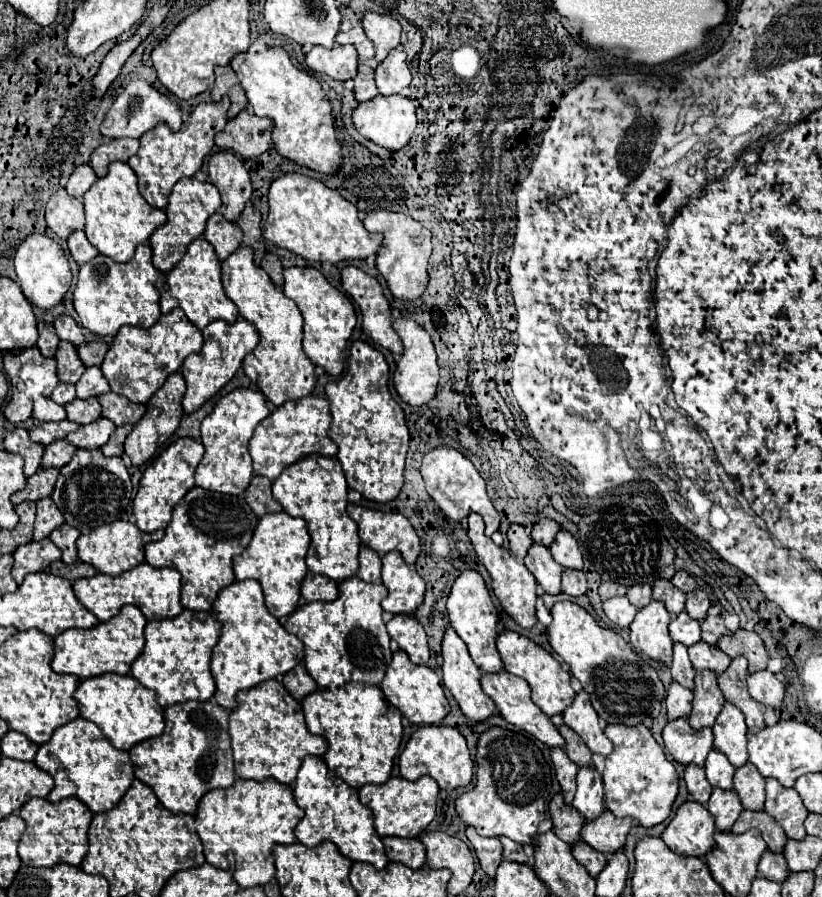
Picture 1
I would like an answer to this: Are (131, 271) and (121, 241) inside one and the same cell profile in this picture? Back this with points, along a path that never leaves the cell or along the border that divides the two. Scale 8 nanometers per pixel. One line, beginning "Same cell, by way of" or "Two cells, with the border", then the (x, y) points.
Two cells, with the border (99, 254), (103, 254), (105, 257), (112, 258), (114, 262), (126, 263), (134, 257), (136, 248), (140, 244), (148, 242)

